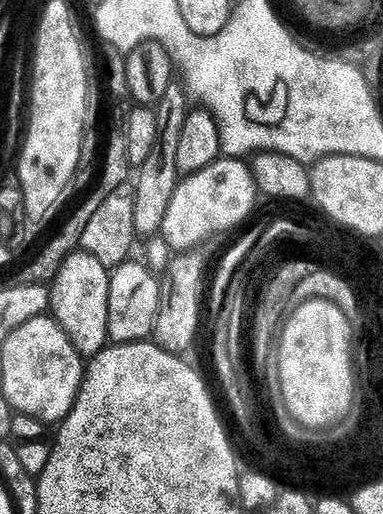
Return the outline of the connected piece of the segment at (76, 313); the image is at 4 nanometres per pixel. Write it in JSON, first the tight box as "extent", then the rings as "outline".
{"extent":[50,252,111,356],"outline":[[[76,252],[65,260],[50,291],[54,318],[66,328],[75,347],[84,356],[94,356],[108,345],[110,282],[111,274],[101,260],[91,254]]]}

